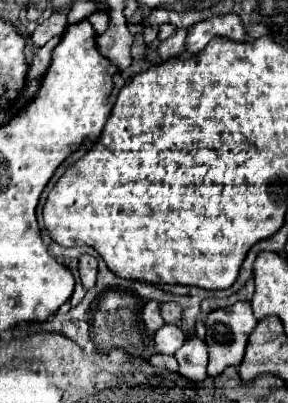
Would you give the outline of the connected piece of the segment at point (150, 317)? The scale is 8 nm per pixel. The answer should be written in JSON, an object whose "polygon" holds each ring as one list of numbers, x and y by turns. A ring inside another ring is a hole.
{"polygon":[[148,301,142,309,142,319,146,323,146,329,150,333,156,333,164,325,164,319,160,315,160,301]]}

